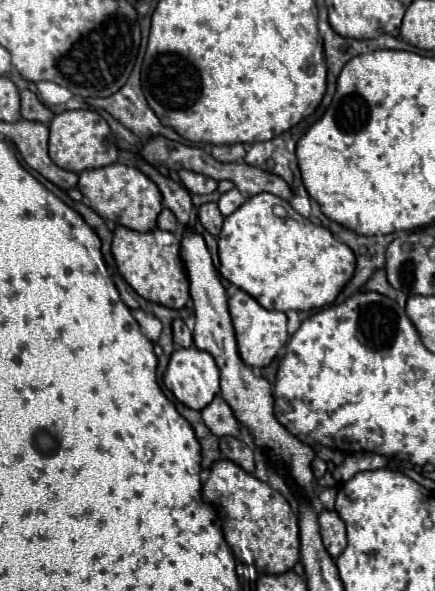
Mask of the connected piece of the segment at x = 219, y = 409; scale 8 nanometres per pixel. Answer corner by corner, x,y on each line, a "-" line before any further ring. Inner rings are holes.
216,396
204,410
202,410
204,424
216,434
216,436
240,436
240,424
234,420
234,414
230,406
222,400
222,396

